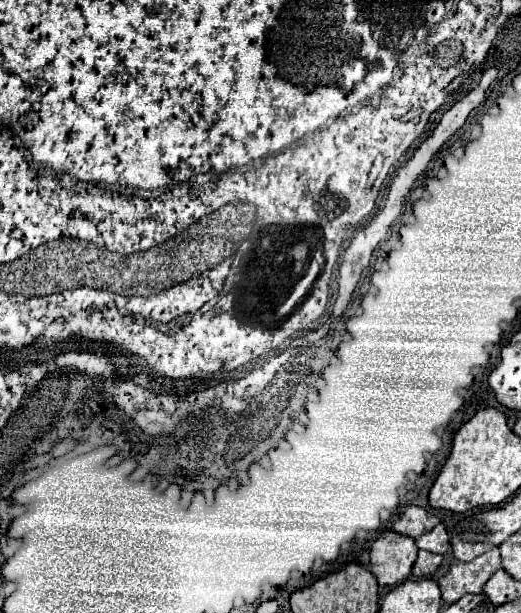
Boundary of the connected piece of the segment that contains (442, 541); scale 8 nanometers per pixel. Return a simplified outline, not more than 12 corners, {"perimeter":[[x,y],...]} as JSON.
{"perimeter":[[439,523],[415,539],[419,549],[447,553],[449,535]]}

